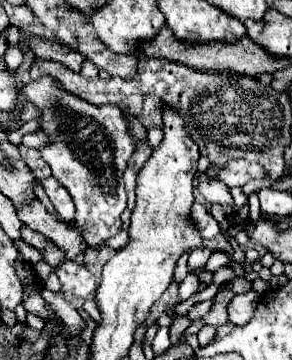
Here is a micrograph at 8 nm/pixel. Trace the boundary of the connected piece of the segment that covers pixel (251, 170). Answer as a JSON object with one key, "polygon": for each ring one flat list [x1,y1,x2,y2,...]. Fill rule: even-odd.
{"polygon":[[232,160,224,168,210,166,206,174,220,178,226,186,244,186,250,180,268,180,266,170,262,170,262,166,258,166,256,162,248,160]]}

